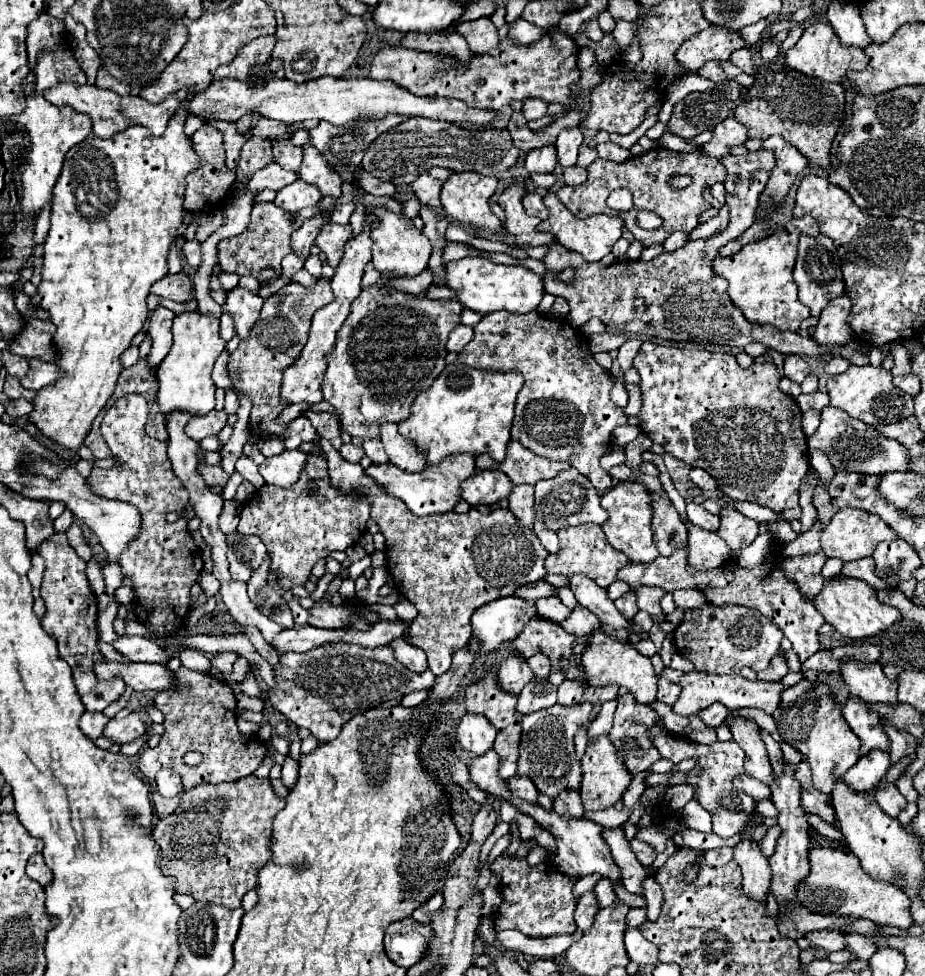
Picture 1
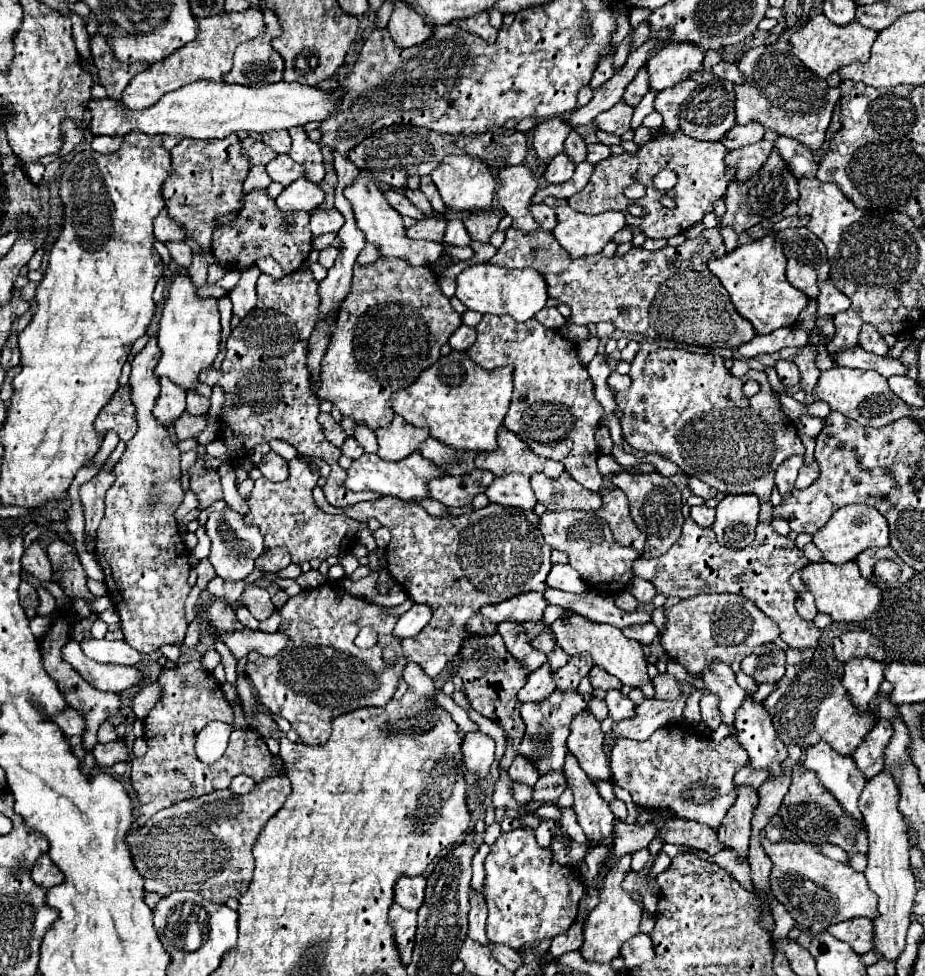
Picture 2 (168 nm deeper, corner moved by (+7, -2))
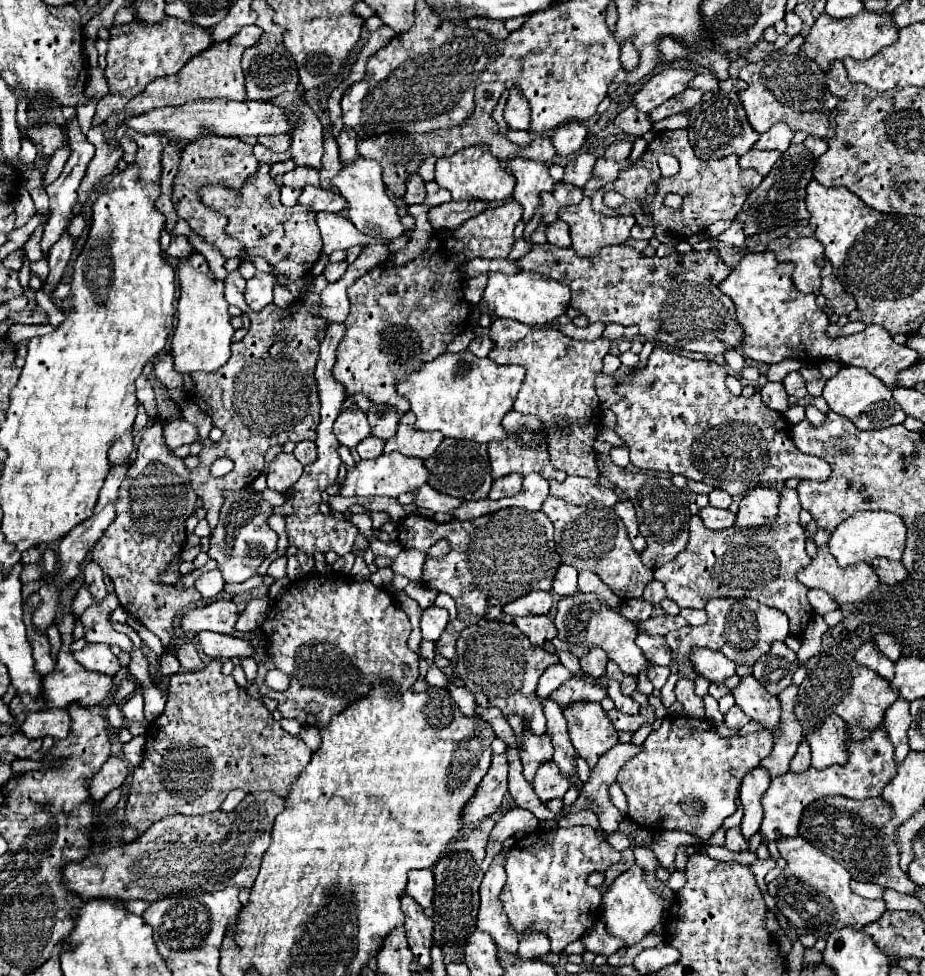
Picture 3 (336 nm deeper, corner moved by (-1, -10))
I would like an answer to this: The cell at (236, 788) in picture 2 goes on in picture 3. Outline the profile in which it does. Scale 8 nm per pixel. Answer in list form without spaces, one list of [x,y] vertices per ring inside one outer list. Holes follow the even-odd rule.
[[[232,790],[232,792],[226,796],[226,800],[222,802],[220,810],[234,810],[244,798],[246,798],[246,792],[244,792],[244,790]]]

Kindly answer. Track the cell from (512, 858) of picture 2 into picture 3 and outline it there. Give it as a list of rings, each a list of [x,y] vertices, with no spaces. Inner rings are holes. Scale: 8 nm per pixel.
[[[572,826],[558,830],[538,830],[524,838],[520,838],[506,856],[506,884],[500,892],[500,902],[504,912],[518,934],[526,930],[536,930],[546,934],[550,940],[552,952],[560,954],[566,944],[580,940],[586,930],[596,922],[600,912],[600,892],[598,888],[590,888],[586,878],[594,870],[606,870],[614,862],[620,860],[620,852],[614,850],[606,840],[598,838],[590,826]]]

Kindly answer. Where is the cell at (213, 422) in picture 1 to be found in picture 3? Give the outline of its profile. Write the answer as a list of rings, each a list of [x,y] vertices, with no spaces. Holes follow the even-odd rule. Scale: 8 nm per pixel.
[[[176,418],[170,424],[166,424],[164,438],[166,438],[166,444],[174,450],[182,444],[192,444],[198,438],[198,430],[194,424],[186,422],[184,418]]]

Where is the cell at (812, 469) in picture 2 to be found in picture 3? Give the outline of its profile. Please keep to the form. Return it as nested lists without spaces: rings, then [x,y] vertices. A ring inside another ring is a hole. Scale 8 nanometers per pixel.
[[[656,346],[648,358],[648,364],[646,368],[636,374],[634,378],[630,378],[626,384],[618,384],[616,386],[616,392],[622,396],[620,402],[616,402],[612,406],[614,414],[618,416],[618,424],[616,424],[616,434],[624,440],[624,444],[628,446],[630,450],[630,462],[636,466],[636,468],[642,468],[642,470],[660,470],[660,472],[670,472],[670,474],[682,474],[686,476],[688,480],[698,480],[698,482],[704,482],[708,486],[714,486],[714,488],[722,488],[726,490],[728,494],[736,496],[736,494],[748,494],[750,490],[758,488],[758,486],[774,486],[774,484],[780,484],[788,478],[799,478],[799,479],[809,479],[812,481],[824,482],[828,476],[831,474],[831,468],[828,466],[826,460],[814,456],[814,454],[802,454],[792,438],[788,436],[790,434],[790,424],[788,420],[780,414],[780,412],[774,412],[770,410],[762,398],[760,398],[760,392],[756,390],[754,396],[750,398],[744,398],[744,396],[734,396],[728,388],[726,388],[726,366],[722,364],[716,364],[712,360],[690,360],[690,358],[684,358],[684,356],[678,356],[678,354],[672,354],[660,346]]]

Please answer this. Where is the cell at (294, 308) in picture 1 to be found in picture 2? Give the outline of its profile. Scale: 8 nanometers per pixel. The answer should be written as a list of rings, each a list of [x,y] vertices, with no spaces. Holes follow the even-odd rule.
[[[302,266],[298,272],[288,274],[288,276],[280,278],[280,280],[274,280],[268,274],[262,274],[258,278],[256,292],[258,292],[256,308],[250,314],[246,314],[246,318],[242,318],[240,324],[228,336],[228,342],[226,342],[228,352],[226,352],[226,356],[222,360],[222,366],[220,368],[206,368],[198,376],[200,382],[206,382],[208,386],[220,386],[224,390],[224,394],[226,394],[224,396],[224,408],[222,408],[222,414],[220,414],[220,424],[222,424],[220,440],[224,442],[224,446],[232,454],[232,458],[228,458],[228,456],[214,458],[214,456],[204,454],[204,456],[198,456],[194,466],[190,466],[190,470],[188,470],[188,474],[190,474],[190,490],[200,500],[198,510],[206,510],[216,500],[224,498],[222,496],[220,474],[218,474],[220,464],[224,464],[224,462],[232,464],[232,460],[246,458],[254,450],[254,446],[270,442],[274,438],[282,438],[282,440],[294,444],[298,448],[298,452],[304,454],[304,456],[318,456],[318,458],[322,458],[322,460],[326,460],[330,464],[332,472],[330,472],[326,484],[322,486],[322,490],[326,494],[326,500],[332,506],[346,508],[346,506],[362,502],[362,500],[376,500],[376,498],[380,498],[380,494],[374,491],[350,492],[350,490],[342,488],[342,482],[346,478],[346,472],[338,464],[338,458],[342,456],[342,452],[340,452],[338,446],[334,446],[334,444],[330,444],[326,440],[326,436],[322,432],[322,426],[318,424],[320,400],[316,398],[316,392],[310,386],[310,374],[306,370],[306,338],[310,338],[310,330],[314,330],[314,318],[318,318],[318,282],[314,280],[310,268]],[[206,462],[212,464],[210,472],[204,470]]]

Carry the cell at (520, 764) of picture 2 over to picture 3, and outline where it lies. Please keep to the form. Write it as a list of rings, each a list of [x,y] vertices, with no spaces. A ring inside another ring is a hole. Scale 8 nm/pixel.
[[[528,726],[524,730],[524,750],[520,752],[520,758],[522,758],[522,766],[524,766],[524,778],[526,782],[534,782],[534,774],[538,770],[538,766],[546,764],[552,760],[552,742],[550,742],[550,736],[542,736],[542,738],[536,738]]]

